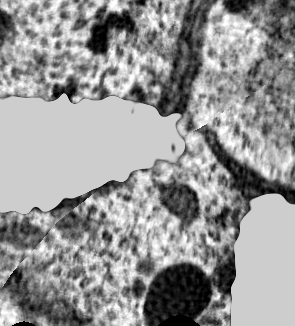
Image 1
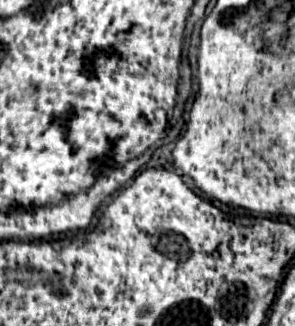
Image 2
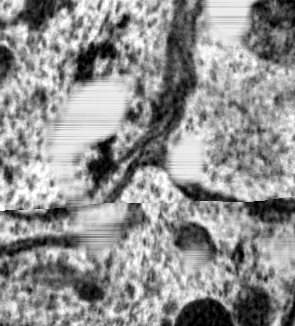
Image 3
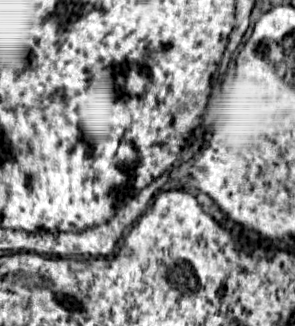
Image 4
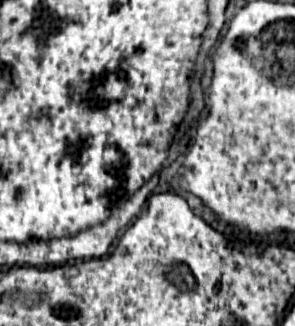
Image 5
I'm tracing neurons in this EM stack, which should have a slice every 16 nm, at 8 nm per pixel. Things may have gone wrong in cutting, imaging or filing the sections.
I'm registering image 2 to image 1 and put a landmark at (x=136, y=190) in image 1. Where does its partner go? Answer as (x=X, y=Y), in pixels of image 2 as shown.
(x=121, y=237)

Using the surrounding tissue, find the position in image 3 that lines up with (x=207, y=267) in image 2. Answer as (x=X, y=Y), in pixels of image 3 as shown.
(x=227, y=269)

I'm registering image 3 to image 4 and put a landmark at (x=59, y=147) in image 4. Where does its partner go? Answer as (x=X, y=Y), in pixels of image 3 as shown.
(x=41, y=144)

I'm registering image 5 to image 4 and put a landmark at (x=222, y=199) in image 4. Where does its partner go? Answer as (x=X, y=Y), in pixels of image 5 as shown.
(x=212, y=201)

